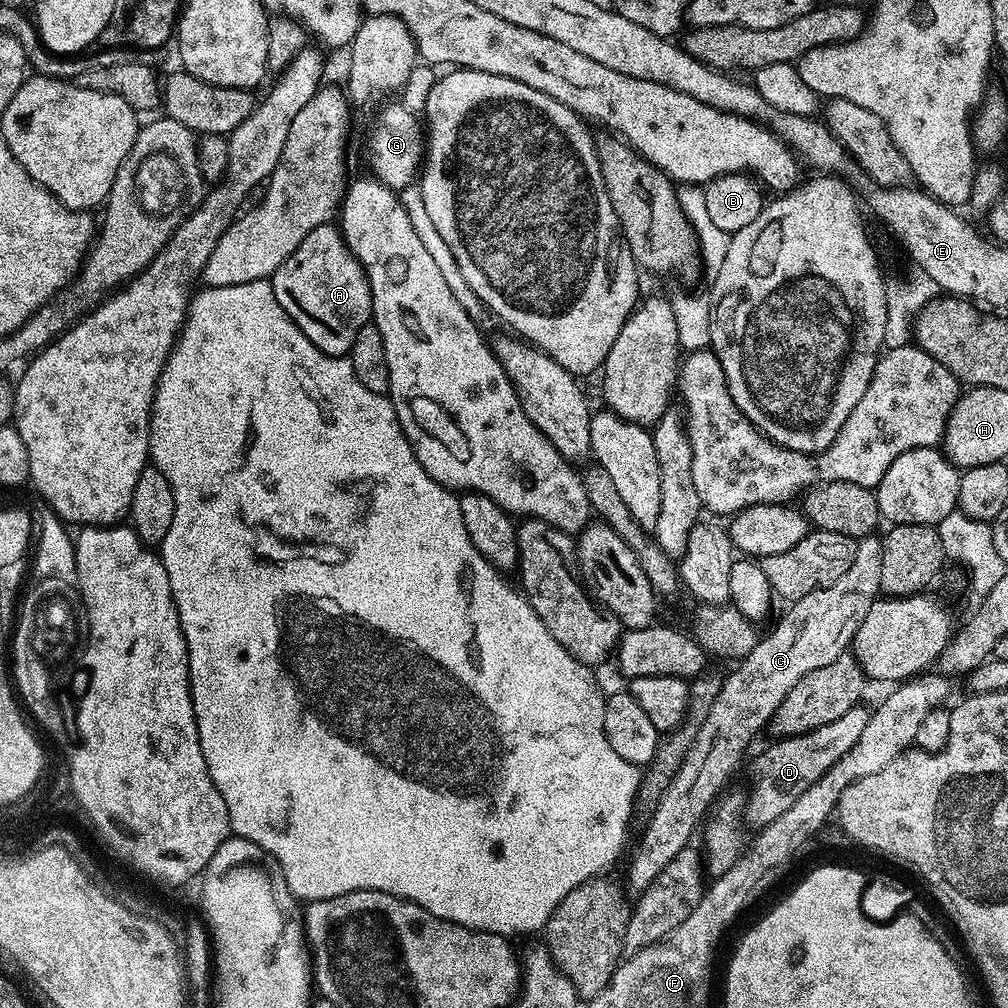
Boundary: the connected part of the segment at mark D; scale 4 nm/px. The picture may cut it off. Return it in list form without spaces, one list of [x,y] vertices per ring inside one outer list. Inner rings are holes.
[[[864,706],[851,708],[842,718],[834,718],[834,722],[826,722],[826,726],[818,726],[818,730],[810,730],[801,736],[785,736],[777,739],[776,744],[769,746],[764,757],[756,764],[756,781],[752,784],[752,793],[746,796],[746,820],[749,825],[756,824],[757,829],[766,827],[770,822],[782,818],[810,786],[830,770],[830,766],[838,763],[849,750],[862,738],[870,719],[869,709]]]

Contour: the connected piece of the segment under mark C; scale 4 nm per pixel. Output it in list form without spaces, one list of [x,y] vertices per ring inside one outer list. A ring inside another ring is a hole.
[[[879,535],[861,536],[856,540],[856,553],[854,562],[850,564],[850,570],[825,588],[814,590],[806,594],[806,598],[798,598],[787,605],[788,609],[780,616],[780,621],[772,628],[769,636],[764,635],[757,641],[754,650],[743,660],[735,665],[732,673],[728,672],[724,677],[724,685],[718,693],[706,720],[696,732],[692,747],[685,754],[684,761],[676,771],[668,788],[656,800],[652,809],[652,817],[648,820],[648,826],[640,840],[640,846],[633,858],[628,870],[628,884],[636,894],[644,893],[662,870],[670,866],[670,862],[681,852],[683,848],[693,843],[692,835],[697,835],[702,821],[709,815],[710,809],[717,803],[718,797],[725,791],[728,779],[736,772],[736,767],[744,760],[752,739],[760,731],[769,727],[772,715],[782,706],[786,694],[806,678],[806,674],[819,670],[821,666],[830,666],[834,658],[838,658],[843,652],[849,651],[852,646],[854,634],[858,634],[858,626],[862,626],[862,618],[870,614],[870,606],[881,595],[882,589],[882,550],[884,542]]]

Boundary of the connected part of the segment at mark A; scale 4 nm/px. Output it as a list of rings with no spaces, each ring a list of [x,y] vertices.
[[[329,222],[311,230],[302,244],[280,266],[270,277],[270,283],[274,290],[274,298],[286,310],[286,314],[296,323],[298,330],[331,356],[347,357],[354,346],[354,338],[358,338],[358,330],[366,326],[372,320],[372,291],[370,282],[364,273],[364,267],[352,256],[352,252],[346,246],[344,237],[335,223]]]

